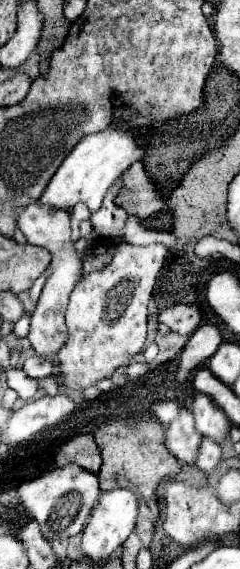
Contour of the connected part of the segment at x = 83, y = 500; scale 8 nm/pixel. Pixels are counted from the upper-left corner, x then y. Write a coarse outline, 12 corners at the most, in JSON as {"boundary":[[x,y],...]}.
{"boundary":[[50,468],[18,488],[46,540],[82,532],[98,476]]}

